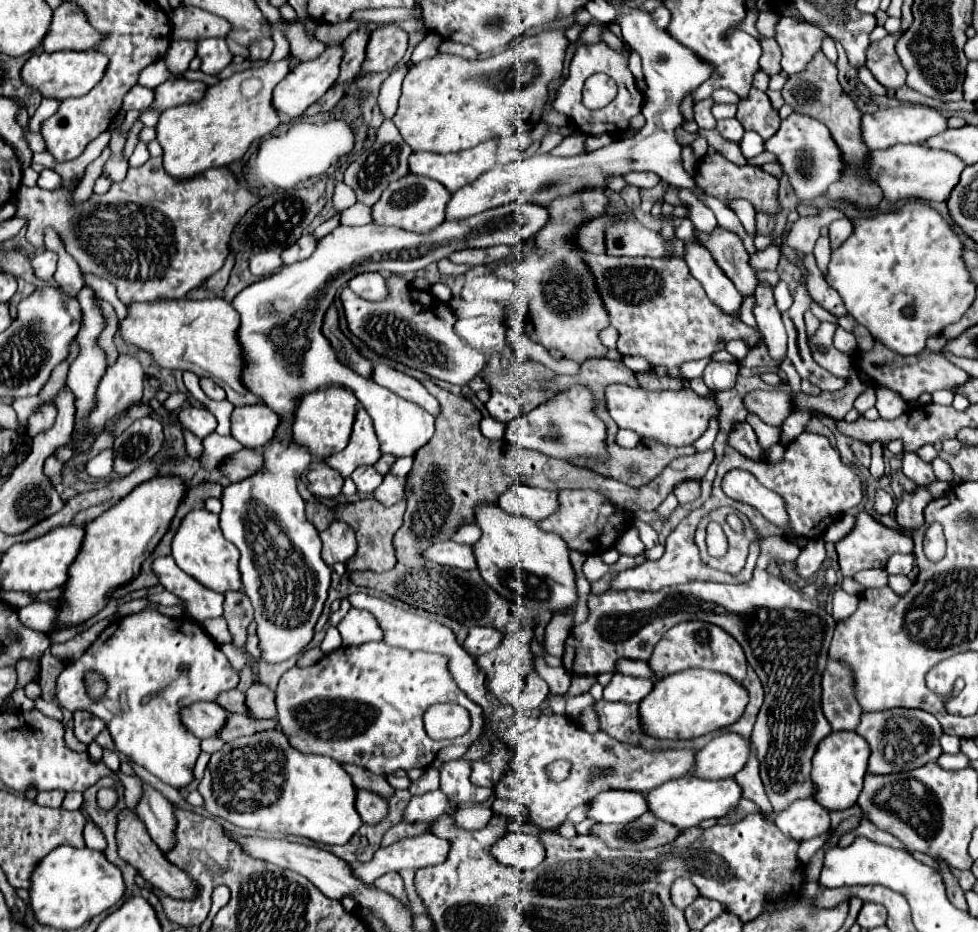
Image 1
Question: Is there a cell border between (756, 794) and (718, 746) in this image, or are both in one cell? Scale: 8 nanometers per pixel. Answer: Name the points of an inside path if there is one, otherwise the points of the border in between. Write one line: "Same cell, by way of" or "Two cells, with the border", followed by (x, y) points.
Two cells, with the border (734, 778), (734, 776), (736, 776), (736, 774), (740, 772), (741, 769), (744, 769), (745, 763), (747, 763), (750, 755), (751, 747)

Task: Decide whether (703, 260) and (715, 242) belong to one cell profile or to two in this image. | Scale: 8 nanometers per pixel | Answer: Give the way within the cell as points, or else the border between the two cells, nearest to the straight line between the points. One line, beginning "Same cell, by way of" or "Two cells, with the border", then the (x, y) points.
Two cells, with the border (695, 230), (696, 238), (711, 252), (713, 259), (722, 269), (722, 272), (733, 281), (738, 292), (741, 292), (742, 296), (744, 296)

